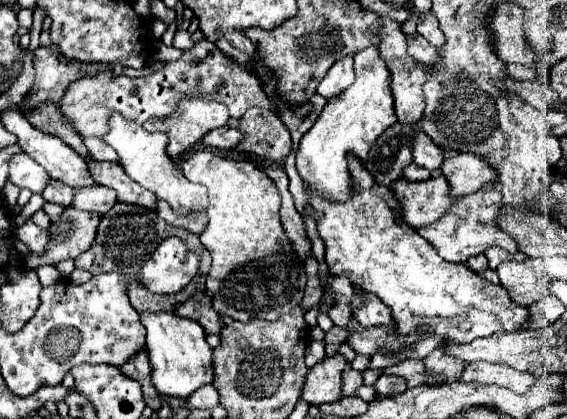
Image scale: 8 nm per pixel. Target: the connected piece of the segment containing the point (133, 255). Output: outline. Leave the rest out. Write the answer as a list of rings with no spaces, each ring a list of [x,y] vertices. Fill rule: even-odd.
[[[117,202],[111,212],[113,214],[107,214],[107,216],[101,218],[101,224],[99,224],[99,230],[97,230],[97,240],[95,240],[93,248],[89,252],[85,252],[85,254],[75,258],[75,268],[87,270],[91,274],[111,272],[111,270],[121,270],[121,272],[137,274],[141,270],[141,266],[147,262],[147,258],[151,256],[153,248],[159,246],[161,240],[165,240],[167,236],[177,236],[177,238],[181,238],[191,248],[191,252],[199,254],[199,258],[201,258],[201,276],[195,276],[195,290],[205,292],[205,278],[207,278],[207,272],[209,272],[211,258],[209,258],[209,254],[205,256],[205,248],[199,242],[199,236],[167,224],[165,220],[161,220],[157,216],[157,212],[141,208],[141,206]],[[143,252],[145,252],[145,260],[143,260]]]

